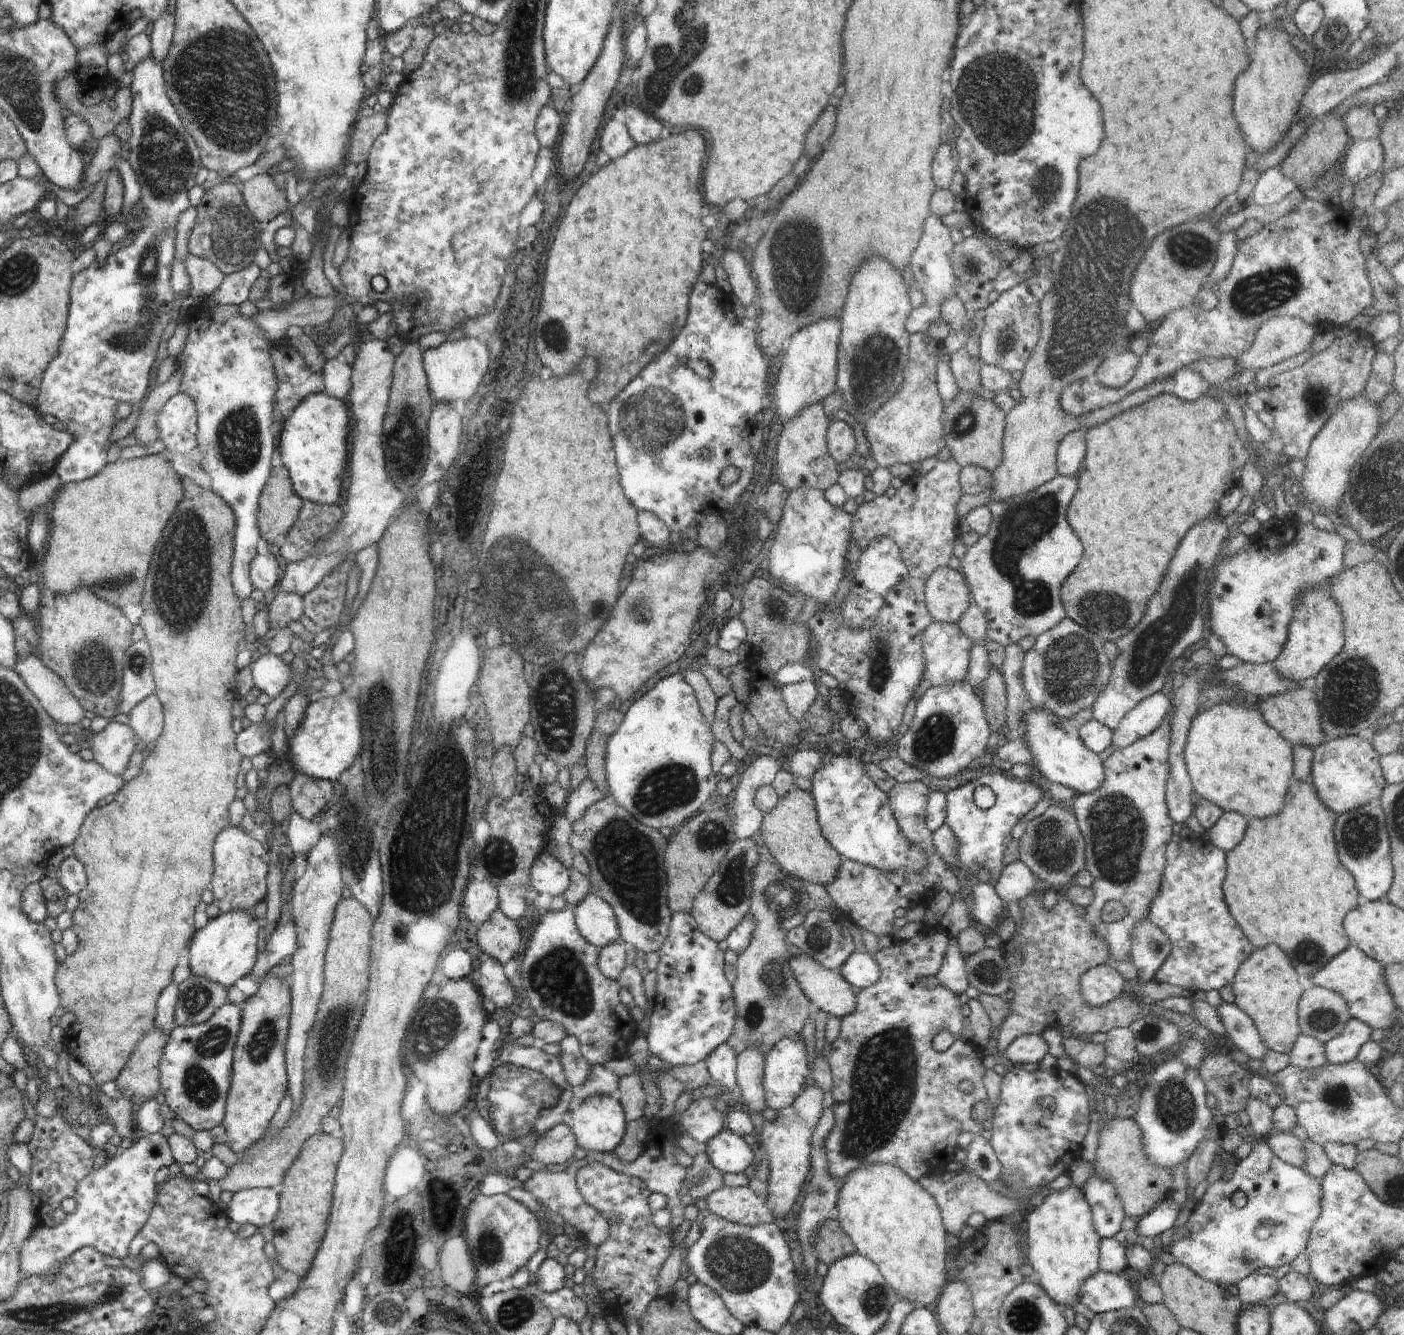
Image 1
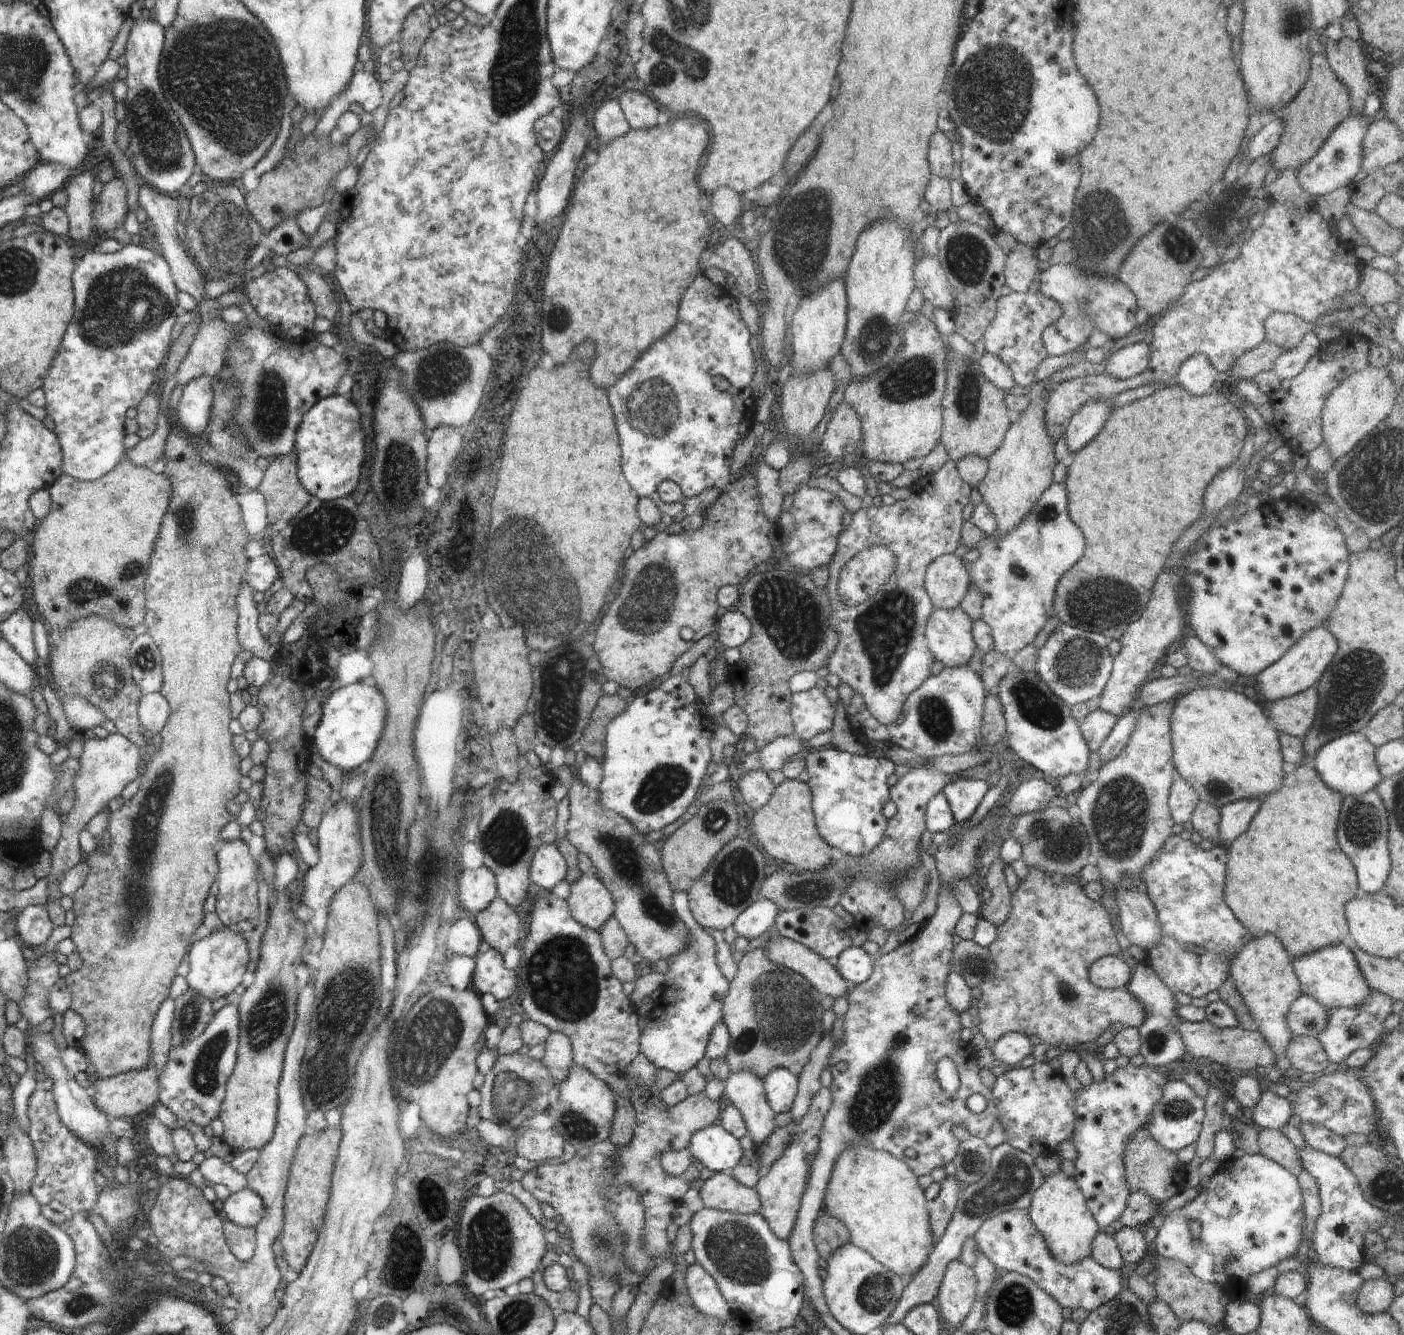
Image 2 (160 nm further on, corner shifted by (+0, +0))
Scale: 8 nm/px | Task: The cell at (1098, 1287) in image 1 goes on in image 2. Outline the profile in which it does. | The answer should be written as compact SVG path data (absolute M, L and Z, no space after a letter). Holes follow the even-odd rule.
M1012 1209L1001 1212L991 1219L984 1221L976 1231L974 1240L979 1251L994 1264L1006 1272L1015 1272L1033 1280L1046 1294L1049 1294L1060 1306L1068 1306L1085 1311L1094 1310L1108 1302L1126 1287L1119 1272L1108 1270L1086 1257L1074 1264L1065 1265L1057 1261L1038 1229L1029 1219L1029 1210Z

